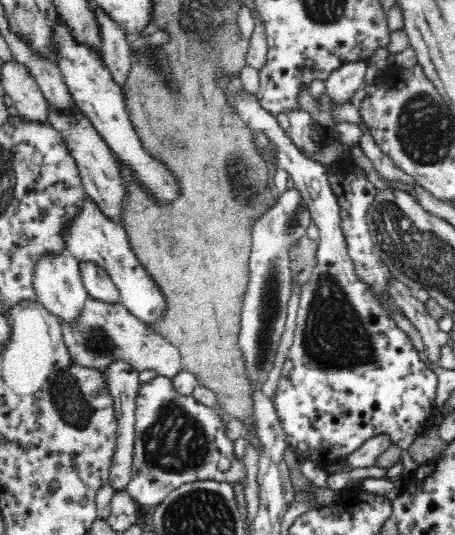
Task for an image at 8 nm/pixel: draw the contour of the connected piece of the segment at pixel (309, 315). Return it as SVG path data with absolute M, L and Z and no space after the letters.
M219 72L219 74L215 76L215 89L221 91L221 93L225 95L228 104L235 109L239 114L239 117L241 117L243 122L245 122L245 125L247 125L251 131L263 132L263 134L275 144L275 148L277 148L277 158L280 164L279 167L284 168L290 174L290 177L295 183L295 188L301 192L302 198L305 199L305 203L309 205L311 220L319 230L320 239L318 240L318 249L316 250L317 268L313 270L310 279L301 286L293 343L289 348L287 359L283 362L275 396L271 398L279 420L281 421L288 446L291 446L291 450L295 452L300 462L309 460L309 462L315 462L317 466L320 466L323 469L326 469L332 464L338 464L346 455L357 450L357 448L359 448L366 440L372 439L374 436L385 435L390 441L390 444L394 447L409 450L409 446L417 440L417 436L421 436L421 434L426 431L425 424L427 424L429 416L433 414L433 408L435 408L435 402L437 402L436 398L437 386L439 386L439 375L437 375L437 371L433 369L433 365L431 365L423 356L423 352L419 352L419 350L415 348L411 336L405 334L395 321L393 321L393 316L389 315L389 311L387 311L385 306L381 304L381 300L377 297L376 292L373 291L373 287L371 287L371 285L365 281L364 277L357 272L356 264L353 263L352 256L349 255L349 244L345 242L345 235L340 226L340 206L329 183L327 166L320 162L315 162L315 160L309 158L305 152L301 152L301 149L293 142L291 135L281 127L276 116L271 112L268 112L265 107L261 105L255 94L249 94L249 92L243 88L243 82L241 82L241 78L238 74Z

